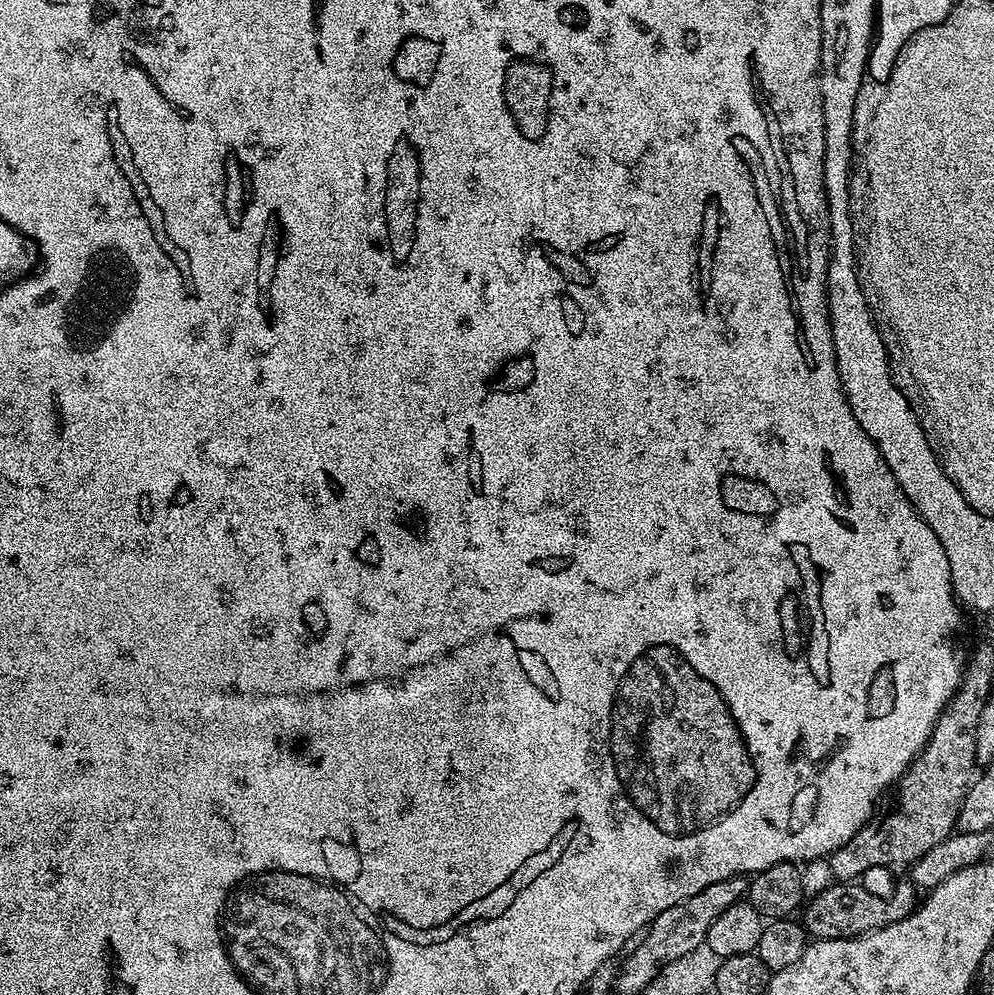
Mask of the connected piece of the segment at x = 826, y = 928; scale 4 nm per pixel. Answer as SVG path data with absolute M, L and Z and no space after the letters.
M833 882L829 888L811 897L802 908L802 923L809 937L817 940L852 940L855 936L864 936L894 922L902 922L902 918L918 906L918 889L911 882L898 885L889 896L879 896L862 885L860 882Z

